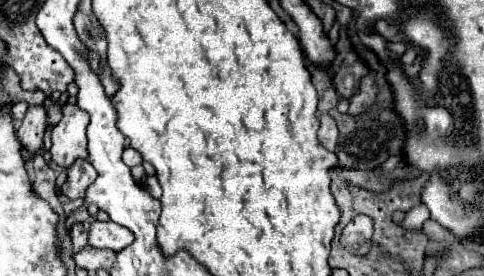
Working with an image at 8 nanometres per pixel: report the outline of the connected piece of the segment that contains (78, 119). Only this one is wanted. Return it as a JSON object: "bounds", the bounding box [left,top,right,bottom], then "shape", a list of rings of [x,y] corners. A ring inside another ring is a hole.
{"bounds":[52,105,90,167],"shape":[[[62,105],[62,119],[52,129],[52,159],[60,167],[70,167],[78,157],[88,157],[86,127],[90,119],[76,105]]]}

